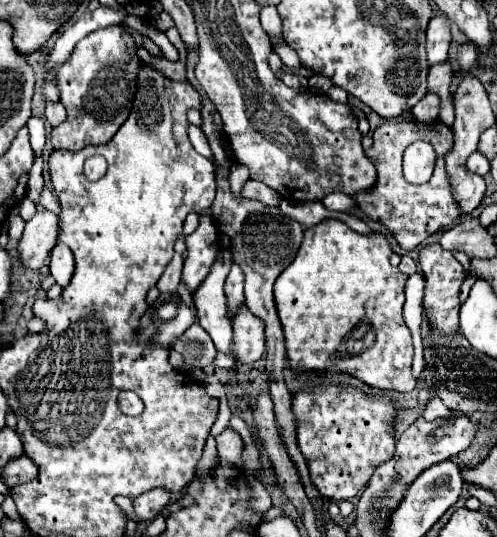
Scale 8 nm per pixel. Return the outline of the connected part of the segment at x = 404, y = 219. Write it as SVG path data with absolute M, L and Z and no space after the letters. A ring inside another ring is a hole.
M386 121L374 131L372 139L373 145L365 151L365 154L376 165L378 181L374 189L370 189L368 193L356 195L356 201L360 209L368 215L368 219L380 221L394 235L396 243L402 249L412 251L420 243L424 243L430 235L434 235L444 227L450 227L460 219L460 209L456 209L456 203L452 203L452 193L446 179L446 169L444 169L444 153L452 149L452 129L442 121L432 121L432 123ZM418 139L434 145L438 153L438 161L436 161L434 175L428 183L410 185L402 175L402 155L404 155L404 149Z

